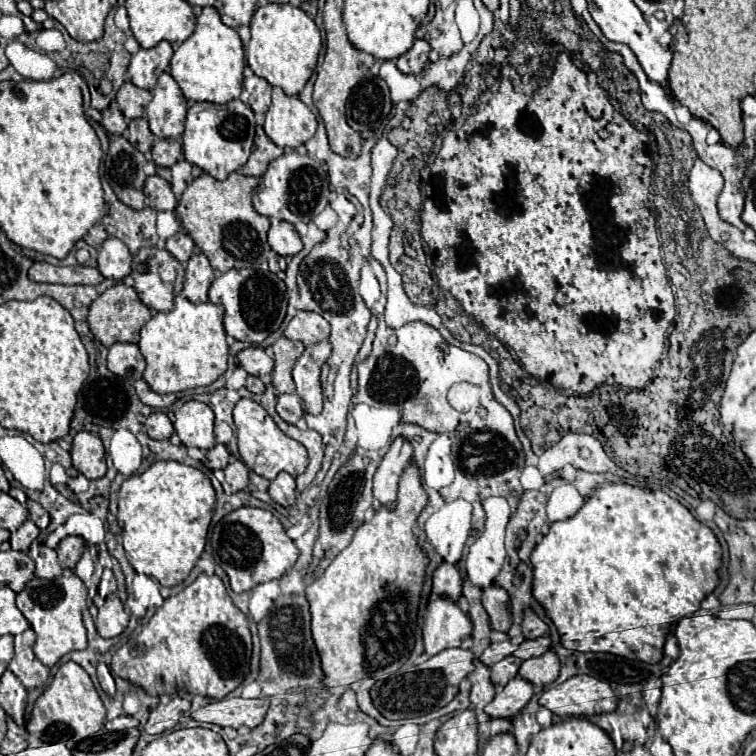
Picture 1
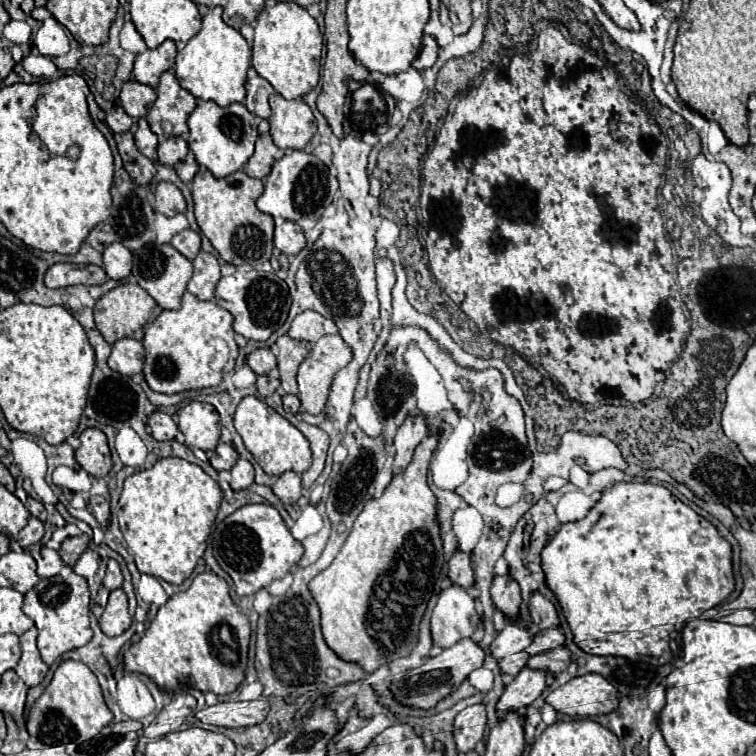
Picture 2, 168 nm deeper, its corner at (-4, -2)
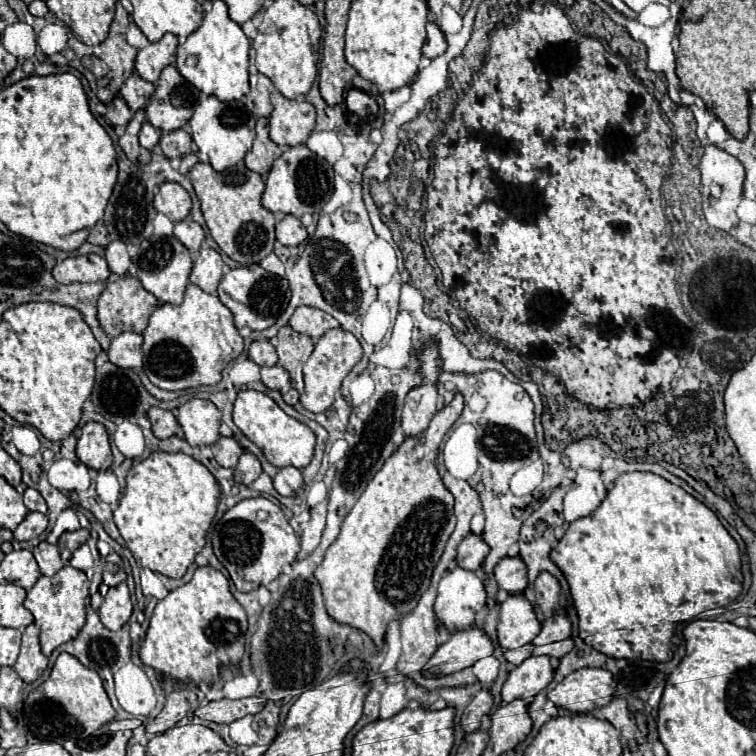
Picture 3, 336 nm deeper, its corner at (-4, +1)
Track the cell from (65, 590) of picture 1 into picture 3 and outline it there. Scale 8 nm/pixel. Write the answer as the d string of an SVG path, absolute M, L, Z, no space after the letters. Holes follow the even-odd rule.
M62 567L52 577L40 577L36 585L28 591L24 599L24 607L32 611L34 623L40 627L40 645L42 653L50 655L58 645L72 641L76 633L84 627L84 615L86 615L86 601L88 601L88 587L90 581L84 575L84 571L74 567Z

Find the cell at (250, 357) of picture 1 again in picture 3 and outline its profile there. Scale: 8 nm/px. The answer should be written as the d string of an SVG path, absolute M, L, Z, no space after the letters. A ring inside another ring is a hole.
M254 341L248 349L248 355L254 363L258 363L260 367L264 365L276 365L278 357L276 357L276 349L270 341Z

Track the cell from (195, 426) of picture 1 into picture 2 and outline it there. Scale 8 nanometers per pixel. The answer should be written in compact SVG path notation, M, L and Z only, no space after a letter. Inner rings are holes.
M190 402L188 406L180 408L178 414L178 428L186 438L186 446L190 450L200 448L204 452L214 450L220 440L220 416L212 404L204 402Z

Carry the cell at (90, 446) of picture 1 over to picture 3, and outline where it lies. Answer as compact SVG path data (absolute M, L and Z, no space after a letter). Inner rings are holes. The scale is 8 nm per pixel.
M86 423L76 445L78 459L96 471L104 471L112 465L112 451L108 431L102 423Z

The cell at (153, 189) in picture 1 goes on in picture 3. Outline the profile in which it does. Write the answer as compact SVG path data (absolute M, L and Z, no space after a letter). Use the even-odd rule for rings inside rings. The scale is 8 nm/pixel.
M162 183L158 195L154 197L154 207L158 213L166 215L168 219L172 219L176 223L176 221L182 221L184 217L188 217L190 209L192 209L192 199L182 185Z

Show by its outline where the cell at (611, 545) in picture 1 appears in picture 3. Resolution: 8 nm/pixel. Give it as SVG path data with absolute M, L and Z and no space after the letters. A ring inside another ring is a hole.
M654 473L620 475L592 515L570 523L566 535L552 549L552 561L556 561L570 585L580 619L580 637L614 659L670 661L670 639L676 623L690 621L706 609L726 607L742 591L740 549L716 513L682 487Z

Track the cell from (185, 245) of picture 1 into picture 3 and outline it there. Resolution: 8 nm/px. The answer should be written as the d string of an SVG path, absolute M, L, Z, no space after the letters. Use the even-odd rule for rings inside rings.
M178 221L174 225L174 235L180 243L184 243L192 253L198 253L202 241L204 241L204 229L196 221Z

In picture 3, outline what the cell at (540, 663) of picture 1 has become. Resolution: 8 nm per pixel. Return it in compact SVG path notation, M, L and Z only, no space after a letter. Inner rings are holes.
M564 639L564 641L556 641L556 643L548 643L548 645L540 645L534 649L534 655L548 655L548 657L564 657L572 651L574 641L572 639Z

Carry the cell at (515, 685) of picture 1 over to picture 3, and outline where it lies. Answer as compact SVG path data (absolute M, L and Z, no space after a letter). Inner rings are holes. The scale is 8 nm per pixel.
M546 655L528 657L514 671L510 671L502 687L502 699L510 703L514 699L528 699L528 697L538 695L544 687L550 685L552 673L554 669Z

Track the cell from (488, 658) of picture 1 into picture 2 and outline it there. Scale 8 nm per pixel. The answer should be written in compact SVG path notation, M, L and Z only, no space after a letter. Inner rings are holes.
M506 620L506 628L502 632L498 632L498 636L494 638L494 642L490 644L490 652L492 658L502 660L508 654L516 654L522 652L530 646L530 636L524 628L520 628L520 624L516 624L514 620Z

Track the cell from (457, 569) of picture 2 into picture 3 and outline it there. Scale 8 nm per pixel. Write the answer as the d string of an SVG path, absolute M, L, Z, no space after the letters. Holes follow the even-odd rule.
M468 533L462 543L458 545L458 565L464 567L464 569L472 569L476 571L482 561L486 559L486 555L490 553L490 547L486 545L486 541L480 537L480 535L474 535L474 533Z

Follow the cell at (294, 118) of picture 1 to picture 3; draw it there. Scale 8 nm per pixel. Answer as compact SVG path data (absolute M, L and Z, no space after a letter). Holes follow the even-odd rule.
M278 91L272 93L274 111L270 115L270 137L280 147L294 147L308 141L316 125L316 109L302 99L286 99Z

